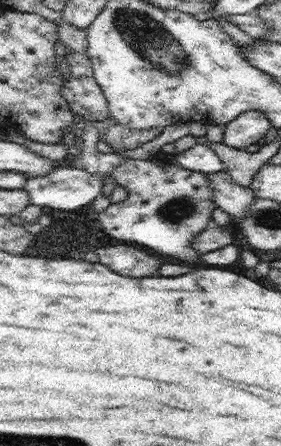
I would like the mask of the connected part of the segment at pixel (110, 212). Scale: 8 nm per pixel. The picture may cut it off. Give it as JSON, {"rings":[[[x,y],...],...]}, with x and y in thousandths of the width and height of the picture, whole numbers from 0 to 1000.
{"rings":[[[409,339],[409,343],[438,352],[438,365],[416,370],[388,392],[409,401],[416,419],[438,419],[452,428],[452,446],[431,455],[395,455],[367,478],[352,478],[352,513],[367,513],[381,531],[402,531],[409,540],[431,540],[438,549],[516,554],[544,563],[544,572],[559,567],[559,572],[580,572],[587,581],[630,581],[680,594],[715,585],[715,572],[680,558],[680,540],[694,536],[694,527],[737,513],[744,500],[758,500],[765,451],[751,442],[751,410],[737,392],[708,383],[651,379],[630,361],[616,361],[616,348],[580,352],[580,357],[609,357],[609,370],[580,379],[537,361],[552,352],[488,357],[488,352],[452,352],[445,339]]]}

